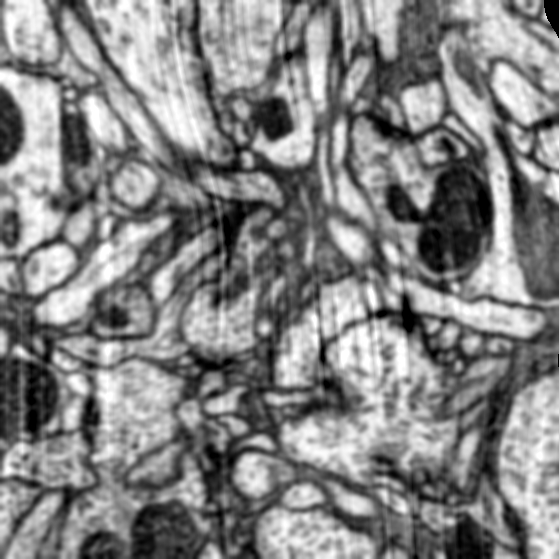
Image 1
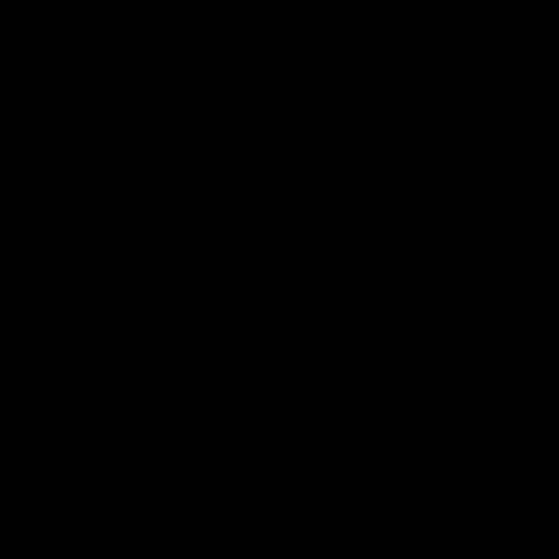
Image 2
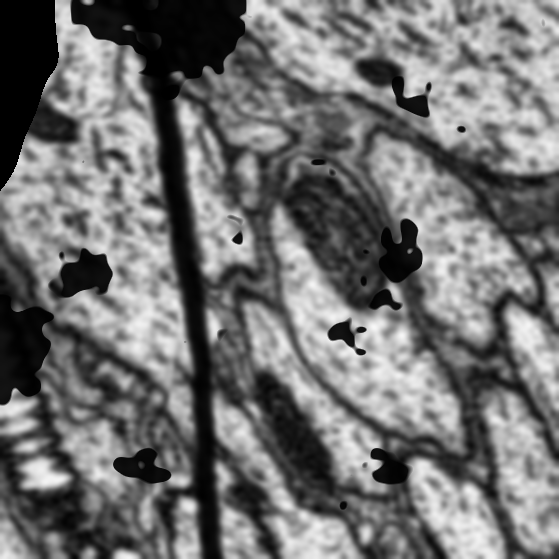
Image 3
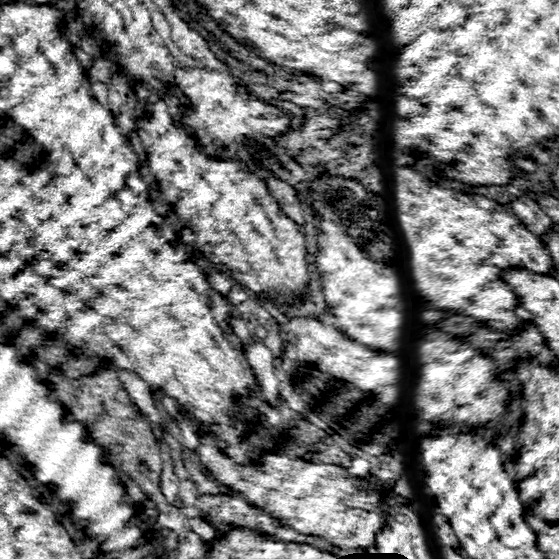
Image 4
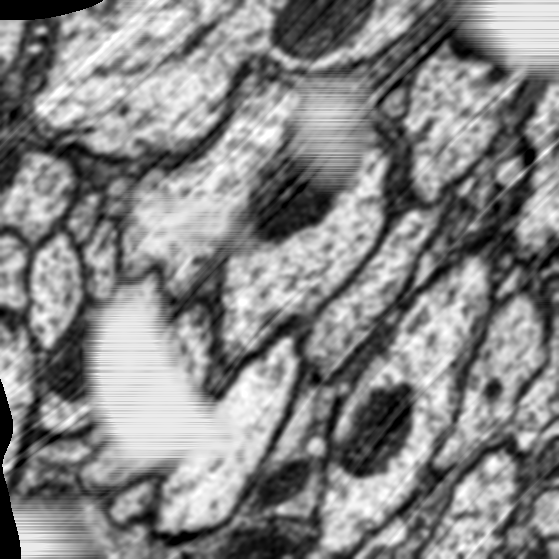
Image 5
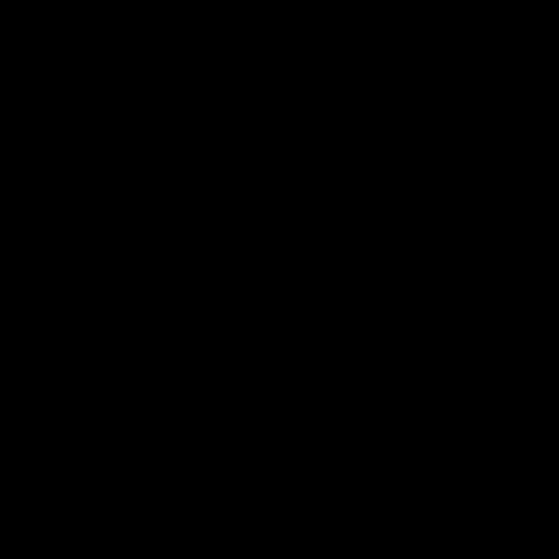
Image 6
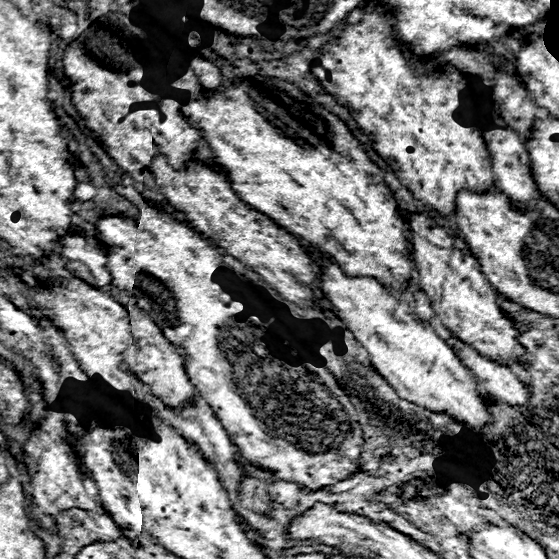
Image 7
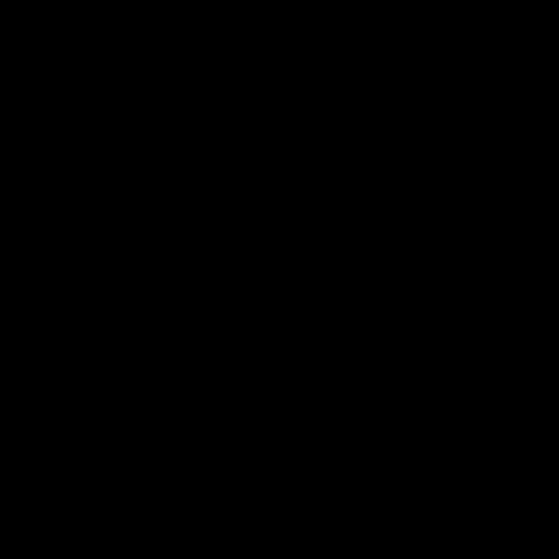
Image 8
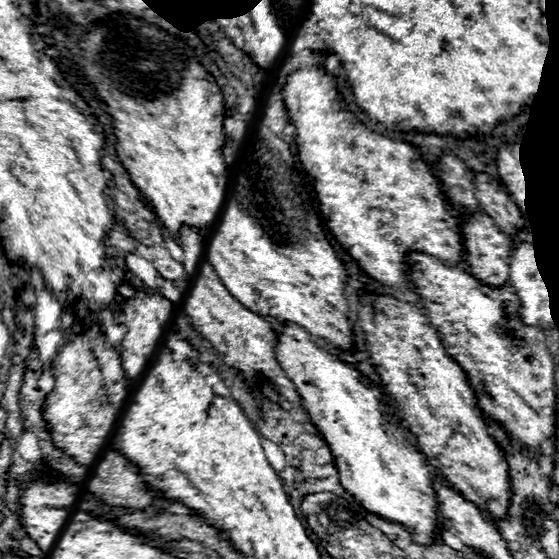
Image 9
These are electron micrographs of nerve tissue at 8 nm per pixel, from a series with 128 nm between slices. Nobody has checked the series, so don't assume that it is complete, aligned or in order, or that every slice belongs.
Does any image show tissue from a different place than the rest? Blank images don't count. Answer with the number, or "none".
1

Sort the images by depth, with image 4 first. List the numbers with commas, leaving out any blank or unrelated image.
4, 3, 9, 5, 7

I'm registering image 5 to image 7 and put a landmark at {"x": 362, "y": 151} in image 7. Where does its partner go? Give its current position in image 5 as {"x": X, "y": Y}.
{"x": 276, "y": 194}

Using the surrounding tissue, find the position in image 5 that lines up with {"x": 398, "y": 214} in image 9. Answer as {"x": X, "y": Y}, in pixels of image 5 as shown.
{"x": 153, "y": 248}

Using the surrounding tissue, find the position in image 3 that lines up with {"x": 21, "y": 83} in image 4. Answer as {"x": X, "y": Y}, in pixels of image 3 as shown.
{"x": 87, "y": 92}

